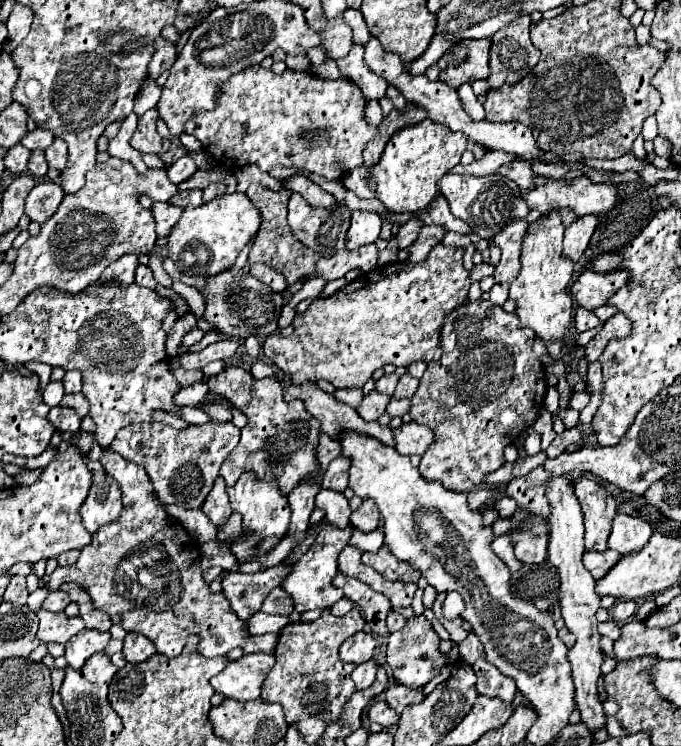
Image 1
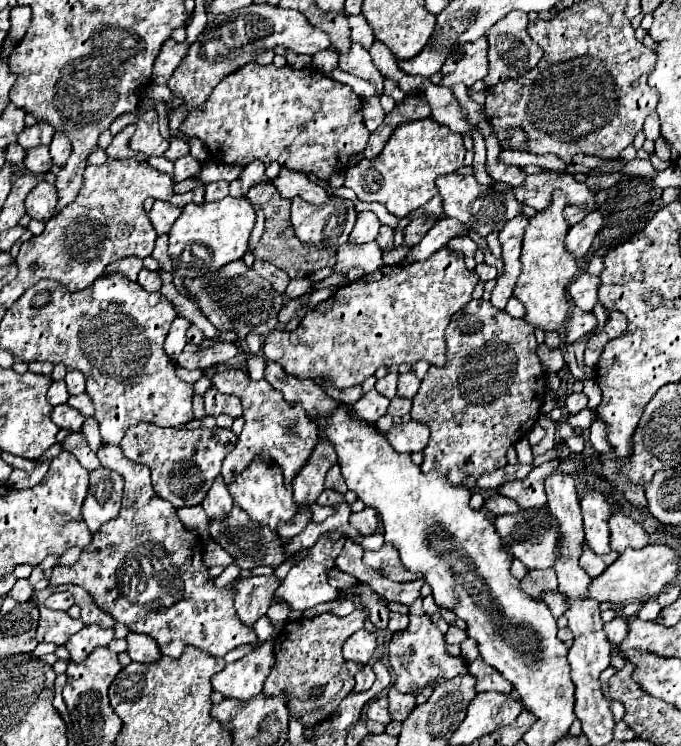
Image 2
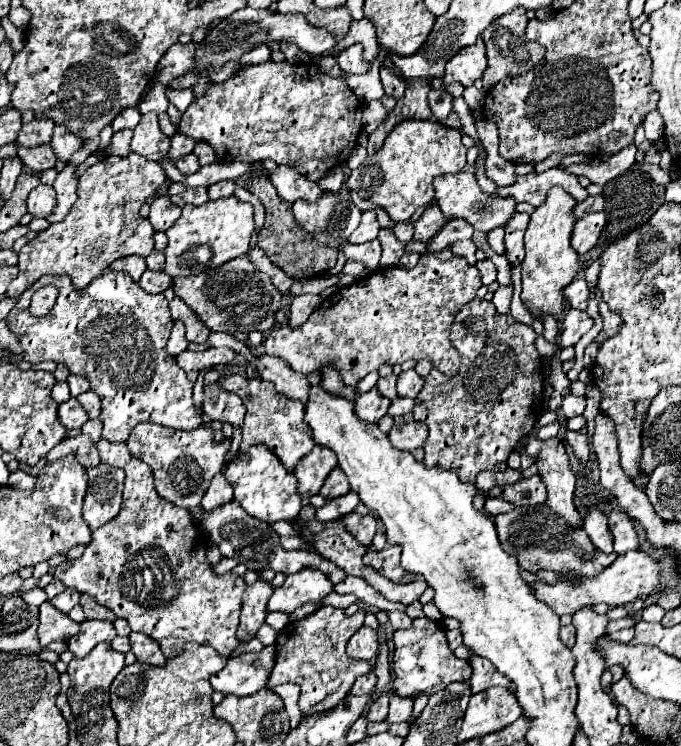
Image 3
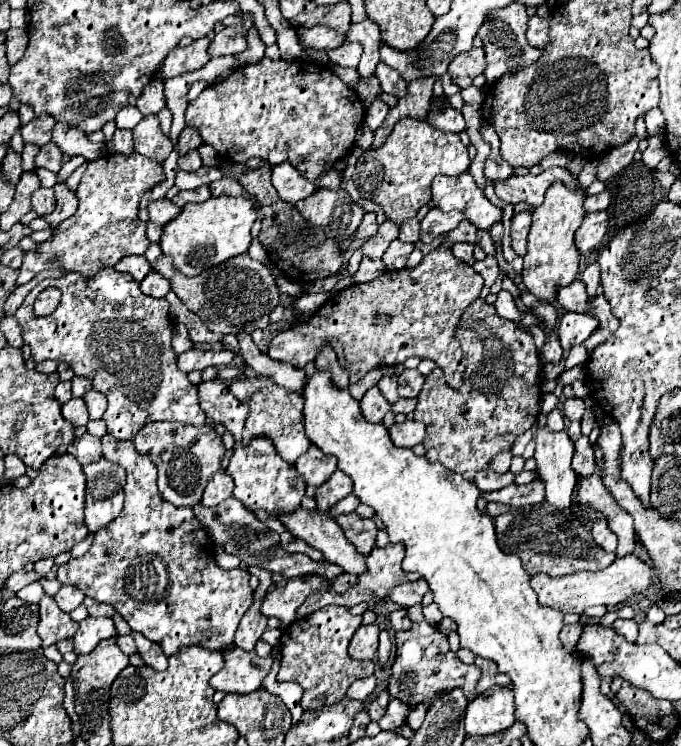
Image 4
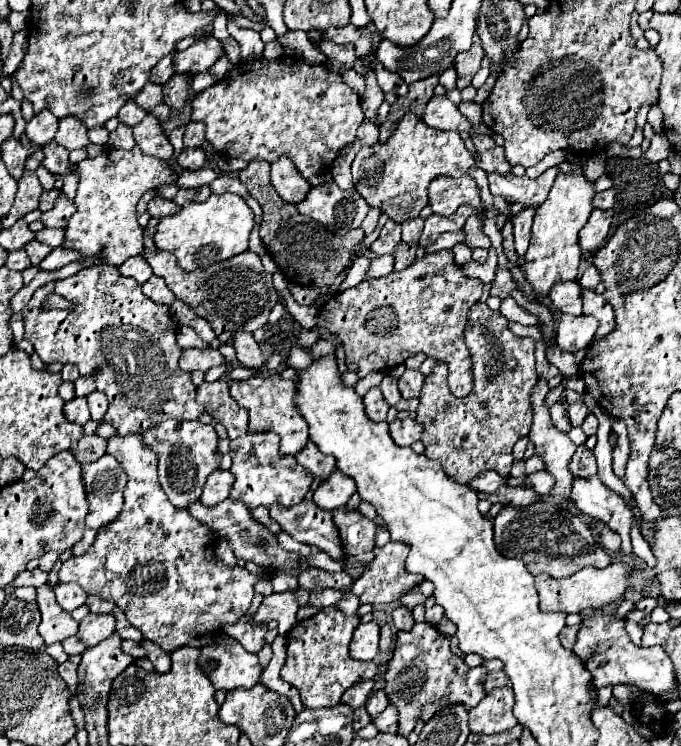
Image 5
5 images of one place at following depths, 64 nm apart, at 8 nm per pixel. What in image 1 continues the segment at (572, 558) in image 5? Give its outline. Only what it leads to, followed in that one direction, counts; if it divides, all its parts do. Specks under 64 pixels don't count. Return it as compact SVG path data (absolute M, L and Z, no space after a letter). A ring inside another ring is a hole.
M530 514L522 524L514 524L510 518L498 518L492 524L496 536L510 532L514 554L524 564L542 564L546 562L546 540L548 540L548 518ZM606 550L606 552L584 552L584 556L582 556L582 562L584 562L586 570L596 580L602 578L618 560L620 560L620 556L614 550Z

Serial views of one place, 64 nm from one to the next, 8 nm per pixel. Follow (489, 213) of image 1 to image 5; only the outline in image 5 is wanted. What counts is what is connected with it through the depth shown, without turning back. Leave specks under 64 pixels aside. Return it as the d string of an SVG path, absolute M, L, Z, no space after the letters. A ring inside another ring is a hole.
M470 174L458 180L446 176L434 178L428 188L428 198L430 198L432 212L440 216L452 216L462 204L480 208L482 216L486 216L486 208L480 200L480 190Z

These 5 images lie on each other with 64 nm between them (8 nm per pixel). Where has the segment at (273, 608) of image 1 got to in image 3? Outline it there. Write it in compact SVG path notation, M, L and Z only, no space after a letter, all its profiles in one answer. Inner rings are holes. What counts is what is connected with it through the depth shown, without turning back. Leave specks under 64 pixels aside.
M270 612L268 618L266 618L266 624L270 624L270 626L272 626L274 630L278 630L278 632L280 632L288 622L290 622L288 616L282 614L282 612Z

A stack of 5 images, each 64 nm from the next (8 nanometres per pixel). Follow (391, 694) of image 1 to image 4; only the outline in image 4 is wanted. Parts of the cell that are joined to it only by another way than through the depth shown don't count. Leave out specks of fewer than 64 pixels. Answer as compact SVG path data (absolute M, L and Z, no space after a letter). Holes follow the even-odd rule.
M392 698L386 714L378 720L378 724L380 724L382 730L396 730L396 728L400 728L404 724L408 712L410 712L410 708L406 704L402 704L400 700Z

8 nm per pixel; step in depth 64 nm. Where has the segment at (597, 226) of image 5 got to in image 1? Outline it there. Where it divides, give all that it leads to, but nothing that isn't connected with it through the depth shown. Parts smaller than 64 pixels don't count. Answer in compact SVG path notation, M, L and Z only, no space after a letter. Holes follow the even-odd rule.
M592 214L572 222L564 234L564 256L576 262L584 254L596 226L598 226L598 218Z

